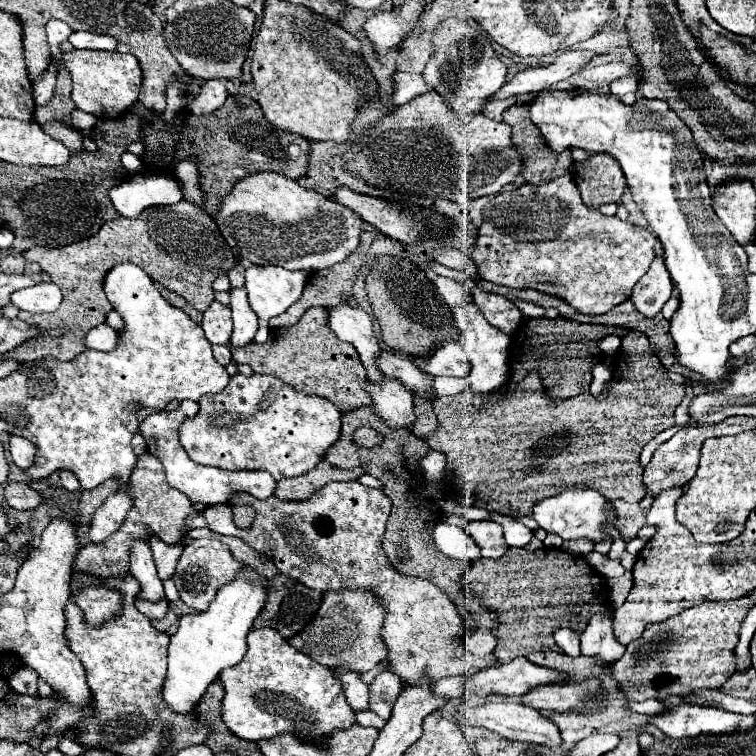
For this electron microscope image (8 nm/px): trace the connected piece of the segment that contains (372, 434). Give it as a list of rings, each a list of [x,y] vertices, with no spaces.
[[[359,426],[357,432],[353,434],[353,442],[357,442],[357,446],[361,446],[361,448],[373,448],[373,446],[380,444],[382,440],[383,437],[369,426]]]

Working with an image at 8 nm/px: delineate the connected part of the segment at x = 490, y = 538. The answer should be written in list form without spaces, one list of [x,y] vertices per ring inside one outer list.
[[[447,514],[443,518],[443,522],[461,526],[473,538],[473,542],[481,548],[481,554],[485,558],[501,558],[507,552],[507,548],[509,548],[505,544],[505,540],[503,540],[503,528],[497,522],[489,522],[489,520],[467,522],[461,516],[457,516],[457,514]]]

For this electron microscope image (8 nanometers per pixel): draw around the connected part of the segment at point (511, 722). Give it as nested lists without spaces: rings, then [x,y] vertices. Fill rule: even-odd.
[[[487,702],[475,708],[469,708],[467,704],[459,704],[453,710],[453,716],[459,724],[467,724],[467,726],[483,726],[491,732],[501,734],[503,738],[509,740],[523,740],[523,742],[535,742],[547,748],[557,748],[561,744],[561,732],[559,728],[549,720],[543,718],[535,708],[529,708],[525,704],[513,704],[513,702]]]

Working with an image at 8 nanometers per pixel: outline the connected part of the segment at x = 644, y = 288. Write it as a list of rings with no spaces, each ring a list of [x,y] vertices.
[[[661,256],[655,258],[649,272],[635,284],[631,300],[637,306],[637,310],[643,316],[655,316],[661,312],[663,304],[673,294],[673,280],[661,260]]]

